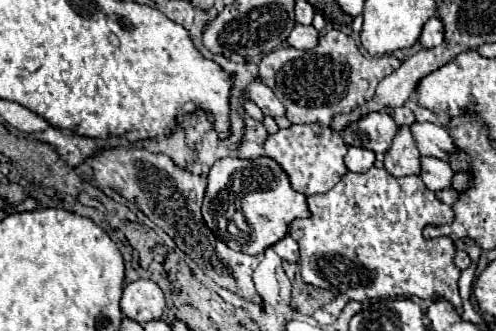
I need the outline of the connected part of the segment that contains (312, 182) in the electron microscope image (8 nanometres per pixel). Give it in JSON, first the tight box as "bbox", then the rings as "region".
{"bbox":[263,124,347,194],"region":[[[291,124],[289,128],[281,128],[275,134],[269,134],[263,144],[263,156],[273,158],[289,176],[291,186],[303,194],[317,194],[331,190],[347,172],[343,158],[347,154],[347,146],[343,138],[321,124]]]}

